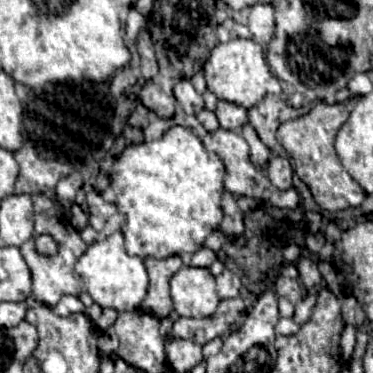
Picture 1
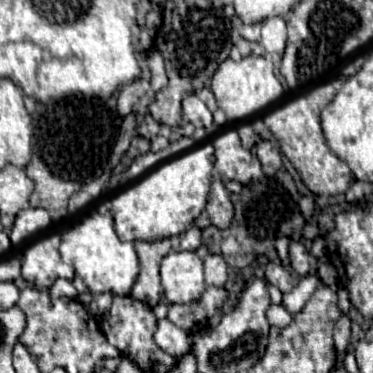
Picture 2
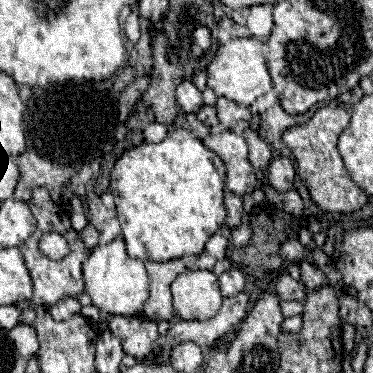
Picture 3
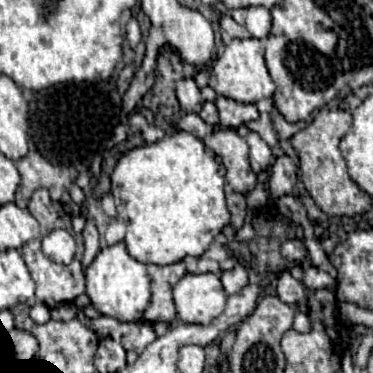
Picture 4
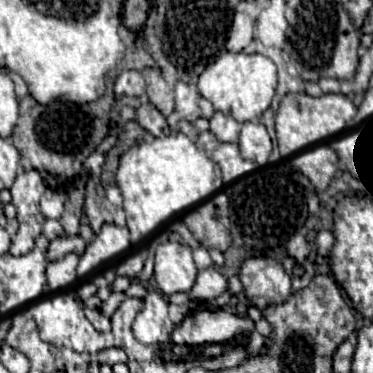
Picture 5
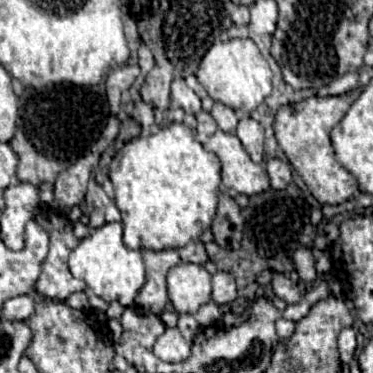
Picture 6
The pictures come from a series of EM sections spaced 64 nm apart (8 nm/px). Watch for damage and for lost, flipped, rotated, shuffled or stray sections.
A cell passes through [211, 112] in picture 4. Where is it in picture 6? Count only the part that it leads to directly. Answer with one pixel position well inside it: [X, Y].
[206, 125]

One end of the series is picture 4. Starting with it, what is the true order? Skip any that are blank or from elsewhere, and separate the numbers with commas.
4, 3, 1, 2, 6, 5

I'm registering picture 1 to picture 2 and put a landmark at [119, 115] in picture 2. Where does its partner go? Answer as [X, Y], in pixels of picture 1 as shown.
[109, 101]

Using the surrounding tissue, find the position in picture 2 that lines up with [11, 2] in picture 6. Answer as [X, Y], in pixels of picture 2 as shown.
[15, 8]

